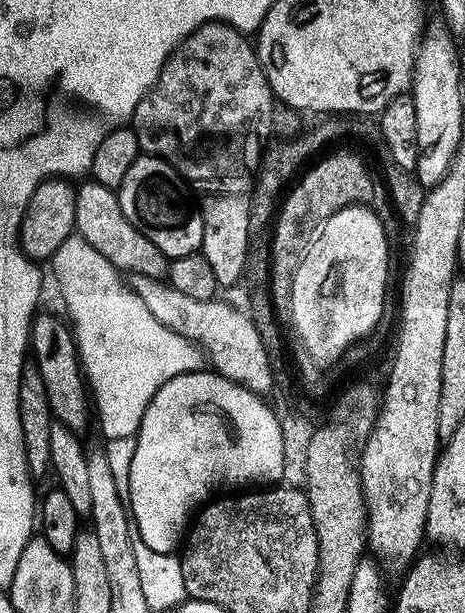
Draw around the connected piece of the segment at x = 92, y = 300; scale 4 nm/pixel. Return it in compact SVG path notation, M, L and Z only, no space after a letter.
M67 238L65 244L61 244L57 258L58 261L63 261L63 302L67 305L68 312L75 317L75 344L79 347L79 361L90 397L93 399L94 413L95 410L99 413L102 437L109 439L135 436L139 432L149 400L153 400L155 393L169 380L204 369L204 351L190 339L161 324L149 309L145 308L141 298L131 290L124 275L83 238Z

